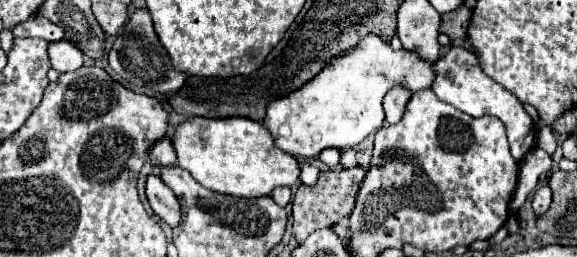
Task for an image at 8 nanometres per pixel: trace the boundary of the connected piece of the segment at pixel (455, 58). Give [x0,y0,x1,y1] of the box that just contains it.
[432,47,536,161]

